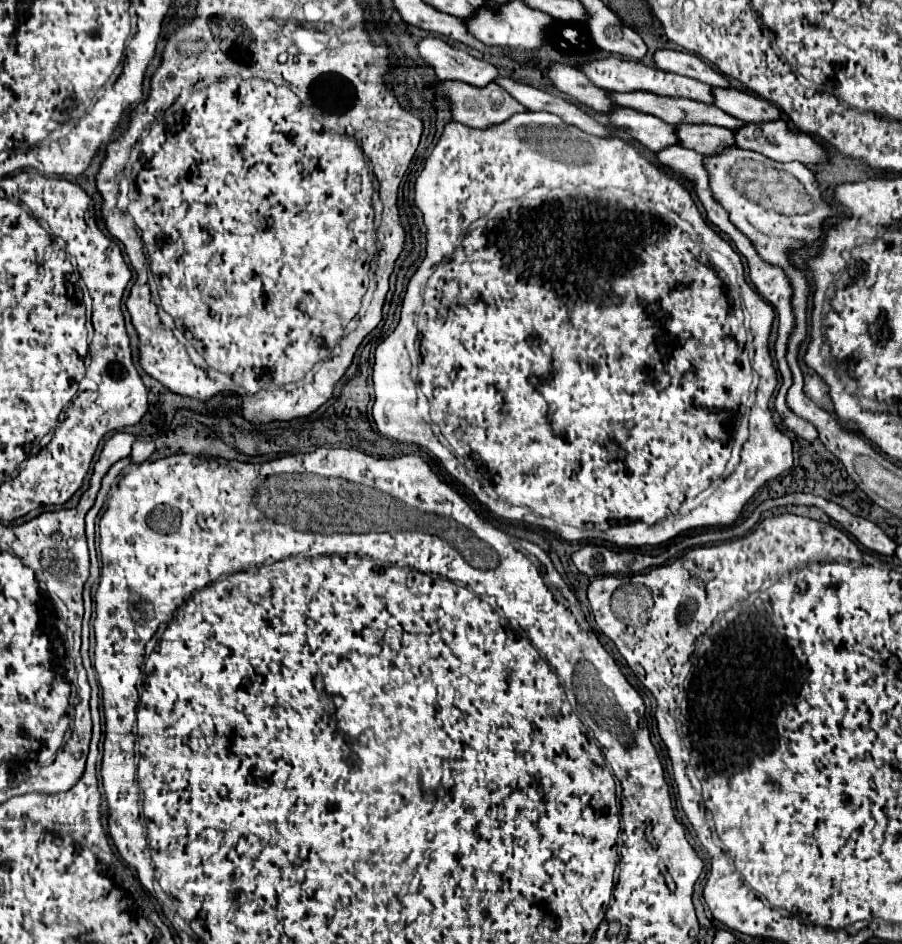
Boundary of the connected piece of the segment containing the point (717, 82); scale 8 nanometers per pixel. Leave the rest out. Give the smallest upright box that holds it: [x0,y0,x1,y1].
[654,50,730,88]

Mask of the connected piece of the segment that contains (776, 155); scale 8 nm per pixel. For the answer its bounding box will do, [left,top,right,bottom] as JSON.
[736,120,830,166]

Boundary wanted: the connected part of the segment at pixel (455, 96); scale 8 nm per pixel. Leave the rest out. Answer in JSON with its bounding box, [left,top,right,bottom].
[436,82,526,130]

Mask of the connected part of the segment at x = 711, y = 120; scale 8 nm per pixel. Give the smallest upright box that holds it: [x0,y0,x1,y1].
[610,92,744,132]

